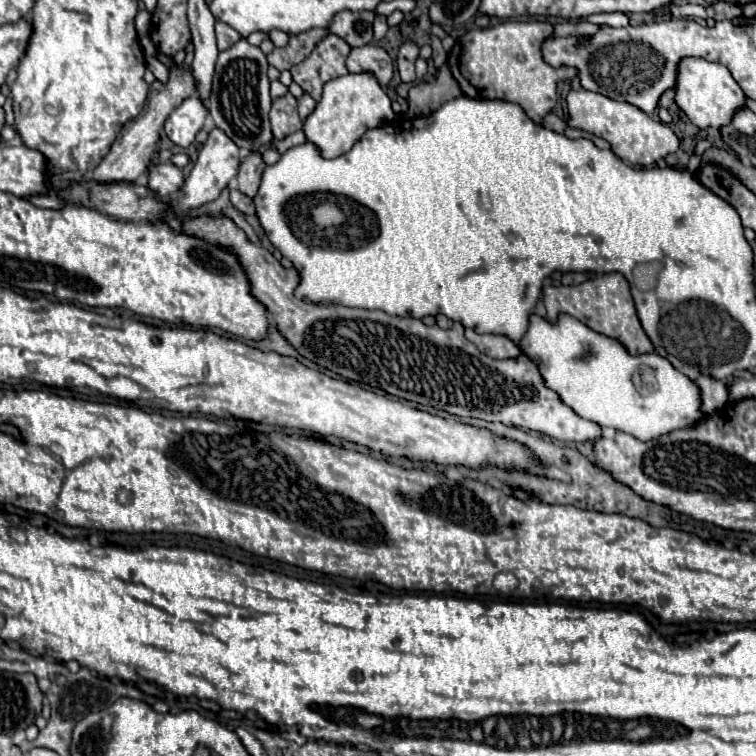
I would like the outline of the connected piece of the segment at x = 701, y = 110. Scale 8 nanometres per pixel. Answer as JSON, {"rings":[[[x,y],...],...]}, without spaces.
{"rings":[[[688,57],[688,59],[680,61],[676,103],[688,115],[688,119],[694,125],[698,125],[700,129],[706,129],[706,127],[720,129],[720,127],[730,125],[736,111],[746,107],[746,95],[724,65],[710,63],[710,61],[698,59],[698,57]]]}

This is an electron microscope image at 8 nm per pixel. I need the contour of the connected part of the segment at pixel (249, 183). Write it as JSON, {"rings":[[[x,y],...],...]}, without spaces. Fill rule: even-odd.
{"rings":[[[248,153],[248,157],[240,163],[240,171],[238,171],[238,189],[248,195],[248,197],[256,197],[260,181],[262,181],[262,173],[264,173],[264,161],[258,153]]]}

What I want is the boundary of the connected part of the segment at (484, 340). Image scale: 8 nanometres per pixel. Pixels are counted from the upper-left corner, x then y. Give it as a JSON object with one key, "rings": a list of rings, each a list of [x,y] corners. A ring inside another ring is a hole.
{"rings":[[[472,329],[466,331],[466,337],[486,355],[496,357],[496,359],[504,359],[504,357],[516,357],[516,353],[520,353],[520,347],[514,345],[508,337],[500,337],[500,335],[478,335]]]}

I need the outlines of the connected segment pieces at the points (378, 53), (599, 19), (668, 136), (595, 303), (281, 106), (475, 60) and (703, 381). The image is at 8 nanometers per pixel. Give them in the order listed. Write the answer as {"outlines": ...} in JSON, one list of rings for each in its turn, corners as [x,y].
{"outlines":[[[[364,45],[350,51],[346,59],[350,73],[372,73],[380,87],[386,87],[392,79],[392,59],[378,45]]],[[[606,13],[606,15],[590,15],[590,17],[584,17],[584,19],[578,19],[578,23],[582,21],[588,21],[588,23],[608,23],[612,27],[624,27],[630,23],[628,15],[624,13]]],[[[586,89],[570,91],[566,97],[566,103],[568,103],[568,113],[570,113],[570,127],[578,127],[606,139],[614,155],[630,165],[640,165],[640,167],[654,165],[660,157],[674,153],[680,145],[680,139],[666,123],[652,119],[642,109],[630,103],[620,103],[600,93],[586,91]]],[[[608,273],[602,277],[594,277],[582,285],[576,287],[548,287],[544,289],[544,307],[546,307],[546,319],[556,321],[560,313],[568,313],[582,321],[586,327],[606,335],[616,337],[632,355],[652,353],[652,343],[648,341],[644,329],[640,327],[636,307],[630,295],[630,285],[620,273]]],[[[290,93],[272,103],[270,123],[272,123],[272,133],[276,141],[282,141],[284,137],[302,129],[302,119],[298,115],[296,99]]],[[[504,21],[486,29],[468,31],[456,41],[448,55],[448,63],[464,95],[472,99],[504,99],[516,103],[524,113],[542,123],[544,115],[558,101],[557,83],[578,74],[573,67],[554,68],[543,60],[541,45],[552,33],[552,25],[544,21]]],[[[704,375],[692,379],[700,387],[700,399],[702,399],[702,413],[714,413],[716,409],[724,409],[728,403],[728,391],[722,381],[708,379]]]]}

